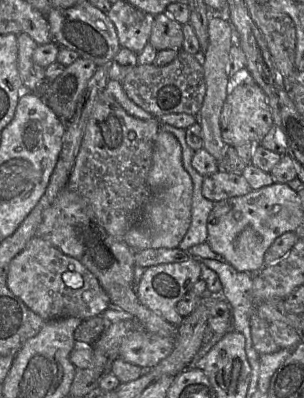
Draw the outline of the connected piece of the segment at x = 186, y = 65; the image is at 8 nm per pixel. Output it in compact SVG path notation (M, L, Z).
M181 50L176 58L165 66L137 64L120 83L131 101L155 117L179 113L196 116L206 94L201 51L192 55Z

